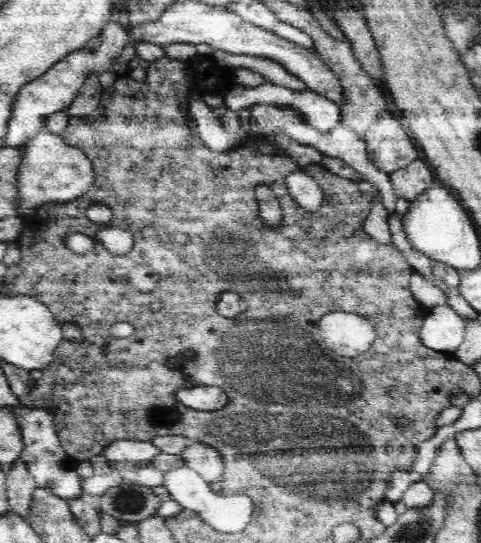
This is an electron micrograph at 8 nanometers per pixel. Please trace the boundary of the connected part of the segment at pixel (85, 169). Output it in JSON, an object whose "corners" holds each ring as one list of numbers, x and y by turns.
{"corners":[[45,129,33,136,22,148,22,162,18,168,16,207,23,217,40,205,52,201,63,203,74,200,90,190,95,180,91,160,74,146,63,141,61,135,50,134]]}

